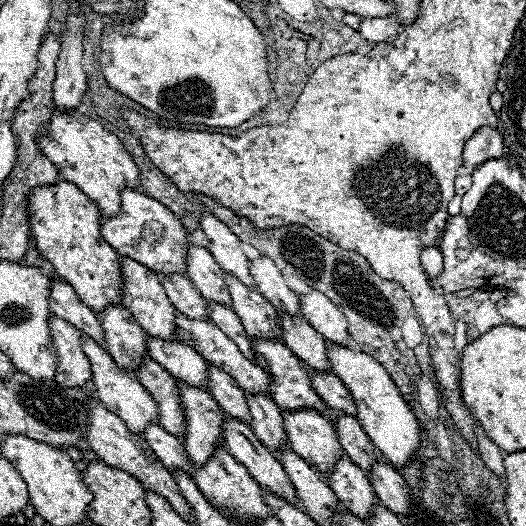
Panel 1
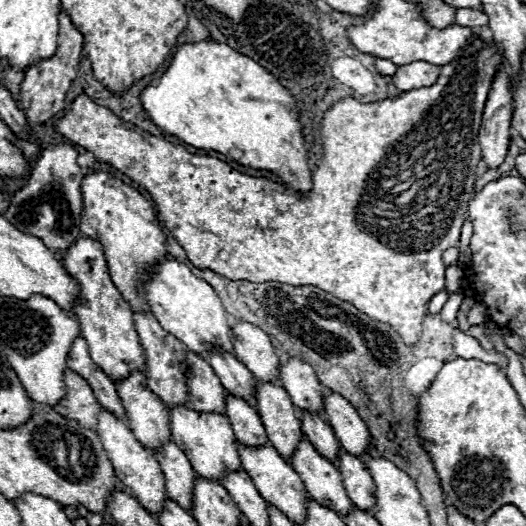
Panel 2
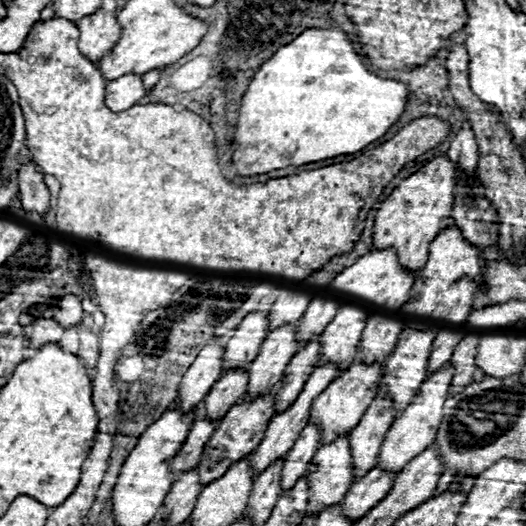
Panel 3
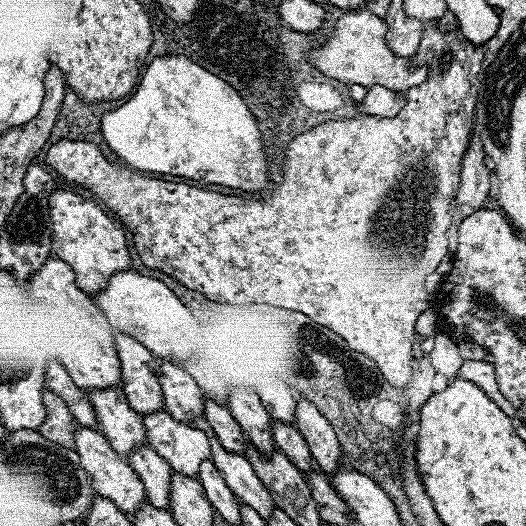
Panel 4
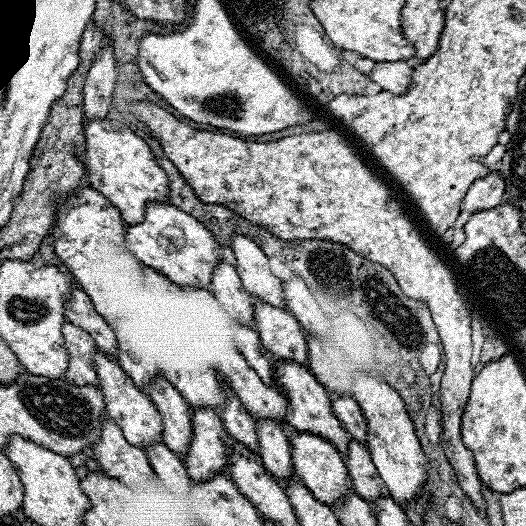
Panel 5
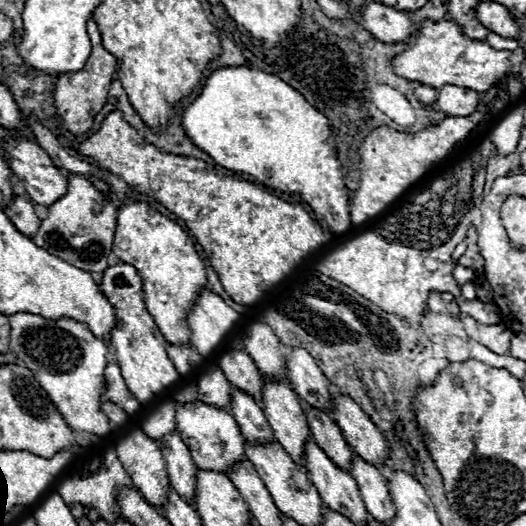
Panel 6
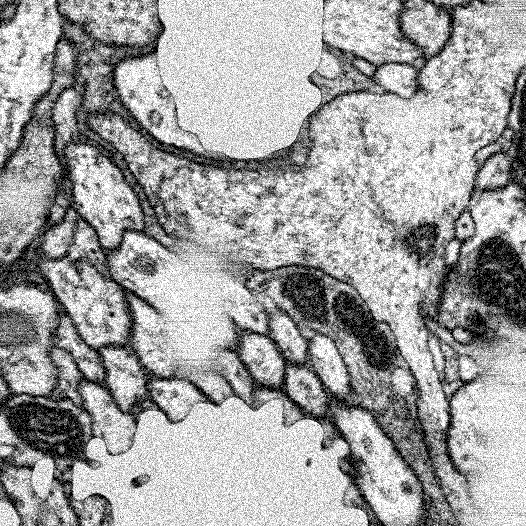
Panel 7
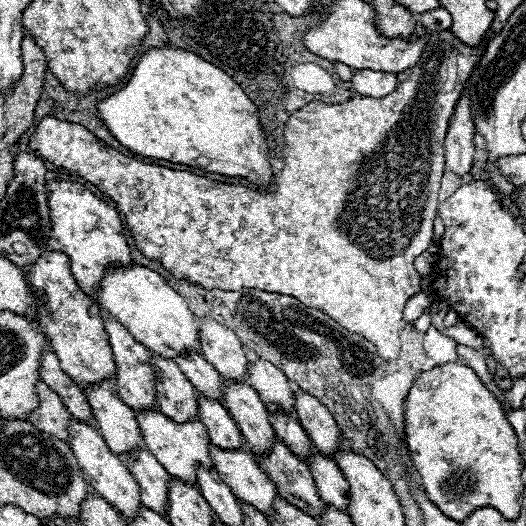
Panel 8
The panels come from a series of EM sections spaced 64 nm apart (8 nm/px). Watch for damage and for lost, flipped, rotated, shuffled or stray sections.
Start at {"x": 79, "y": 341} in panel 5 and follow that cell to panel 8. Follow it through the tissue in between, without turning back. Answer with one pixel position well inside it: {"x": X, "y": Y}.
{"x": 52, "y": 418}

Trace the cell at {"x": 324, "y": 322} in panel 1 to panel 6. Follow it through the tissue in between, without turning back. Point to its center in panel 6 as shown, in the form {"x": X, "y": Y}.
{"x": 365, "y": 441}

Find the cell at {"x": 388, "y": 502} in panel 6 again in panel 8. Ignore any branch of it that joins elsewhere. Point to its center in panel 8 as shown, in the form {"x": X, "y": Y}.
{"x": 334, "y": 488}

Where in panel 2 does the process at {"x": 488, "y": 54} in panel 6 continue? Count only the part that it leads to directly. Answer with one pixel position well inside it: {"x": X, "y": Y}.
{"x": 397, "y": 32}

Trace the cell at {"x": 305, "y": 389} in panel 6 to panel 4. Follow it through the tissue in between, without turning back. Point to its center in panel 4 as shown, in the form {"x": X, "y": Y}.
{"x": 278, "y": 400}

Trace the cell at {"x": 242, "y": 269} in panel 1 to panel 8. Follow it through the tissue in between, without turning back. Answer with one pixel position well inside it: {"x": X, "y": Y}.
{"x": 220, "y": 347}

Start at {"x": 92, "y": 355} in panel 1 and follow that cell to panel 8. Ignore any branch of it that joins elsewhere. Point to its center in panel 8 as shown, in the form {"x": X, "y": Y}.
{"x": 100, "y": 467}

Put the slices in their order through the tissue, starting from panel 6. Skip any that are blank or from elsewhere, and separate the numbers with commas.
6, 2, 8, 4, 3, 7, 5, 1

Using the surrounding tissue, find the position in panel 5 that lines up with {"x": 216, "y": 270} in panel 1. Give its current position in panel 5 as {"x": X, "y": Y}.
{"x": 236, "y": 278}

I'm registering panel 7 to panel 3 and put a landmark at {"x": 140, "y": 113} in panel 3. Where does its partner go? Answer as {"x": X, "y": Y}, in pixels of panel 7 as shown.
{"x": 387, "y": 99}

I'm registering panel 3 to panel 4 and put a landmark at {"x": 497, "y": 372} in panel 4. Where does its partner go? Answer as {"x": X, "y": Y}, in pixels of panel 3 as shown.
{"x": 16, "y": 333}

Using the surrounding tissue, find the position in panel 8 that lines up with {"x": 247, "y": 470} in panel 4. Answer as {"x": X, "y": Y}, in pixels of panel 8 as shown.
{"x": 240, "y": 457}

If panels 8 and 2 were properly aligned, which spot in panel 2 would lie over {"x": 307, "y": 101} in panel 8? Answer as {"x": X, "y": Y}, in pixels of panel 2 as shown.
{"x": 341, "y": 92}

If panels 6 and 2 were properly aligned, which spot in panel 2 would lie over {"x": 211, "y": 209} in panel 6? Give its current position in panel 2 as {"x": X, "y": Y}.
{"x": 176, "y": 184}

